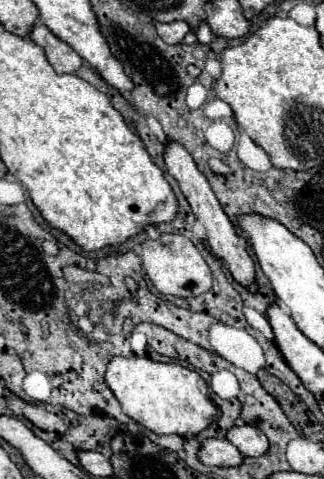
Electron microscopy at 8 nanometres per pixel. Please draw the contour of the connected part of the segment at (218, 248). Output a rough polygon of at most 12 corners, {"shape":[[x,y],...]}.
{"shape":[[165,144],[177,180],[211,252],[231,276],[253,288],[255,264],[191,154]]}

